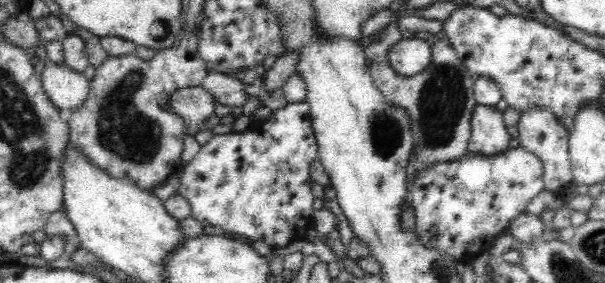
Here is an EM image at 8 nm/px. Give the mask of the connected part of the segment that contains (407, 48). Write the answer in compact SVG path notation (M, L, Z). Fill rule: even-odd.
M402 38L387 51L387 61L399 76L412 78L430 64L430 45L425 38Z

